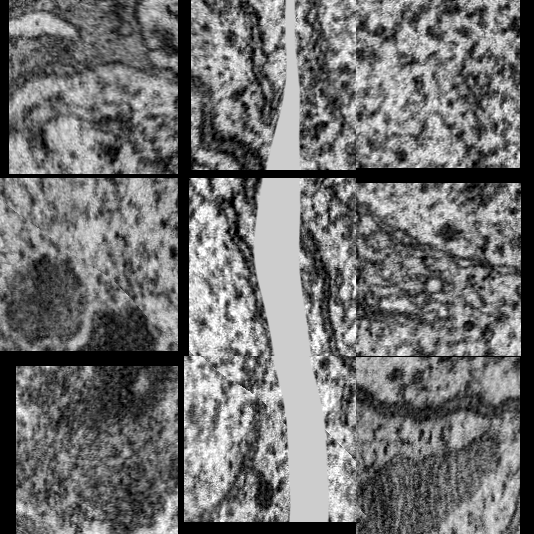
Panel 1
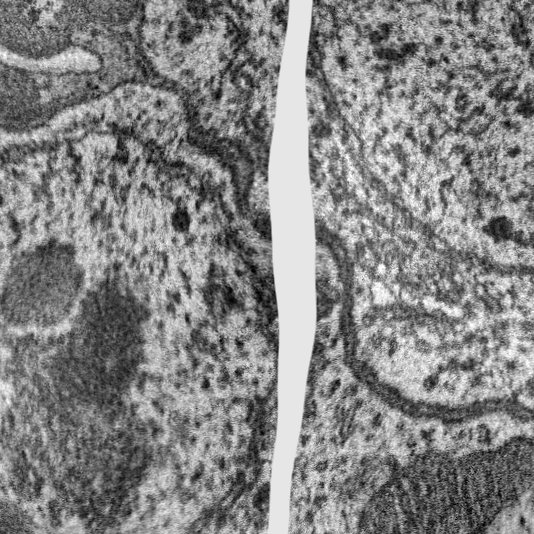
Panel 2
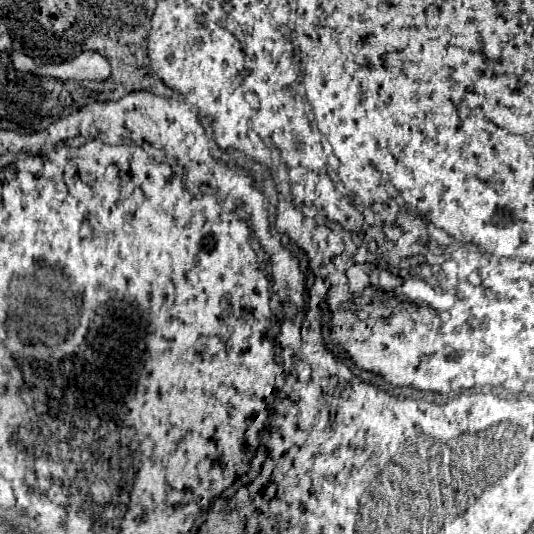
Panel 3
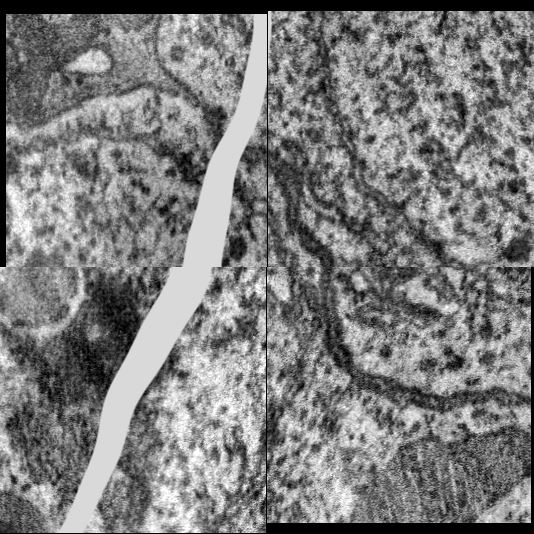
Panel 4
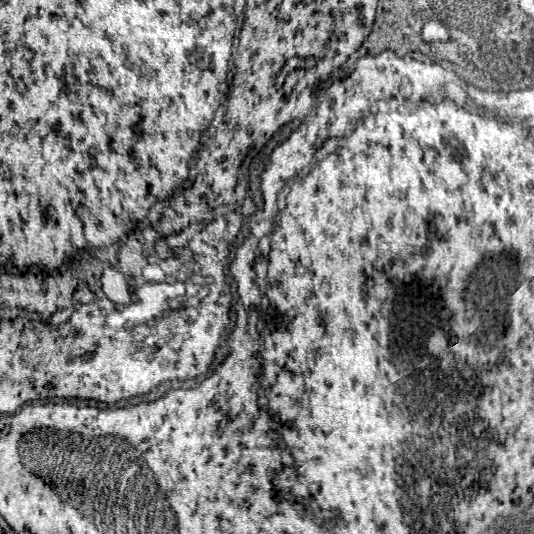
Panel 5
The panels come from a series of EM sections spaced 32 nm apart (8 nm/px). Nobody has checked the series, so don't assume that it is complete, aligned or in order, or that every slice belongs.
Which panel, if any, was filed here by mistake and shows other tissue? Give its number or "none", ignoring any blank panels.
none

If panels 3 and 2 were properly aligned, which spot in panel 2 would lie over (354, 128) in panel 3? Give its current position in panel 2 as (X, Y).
(377, 114)

